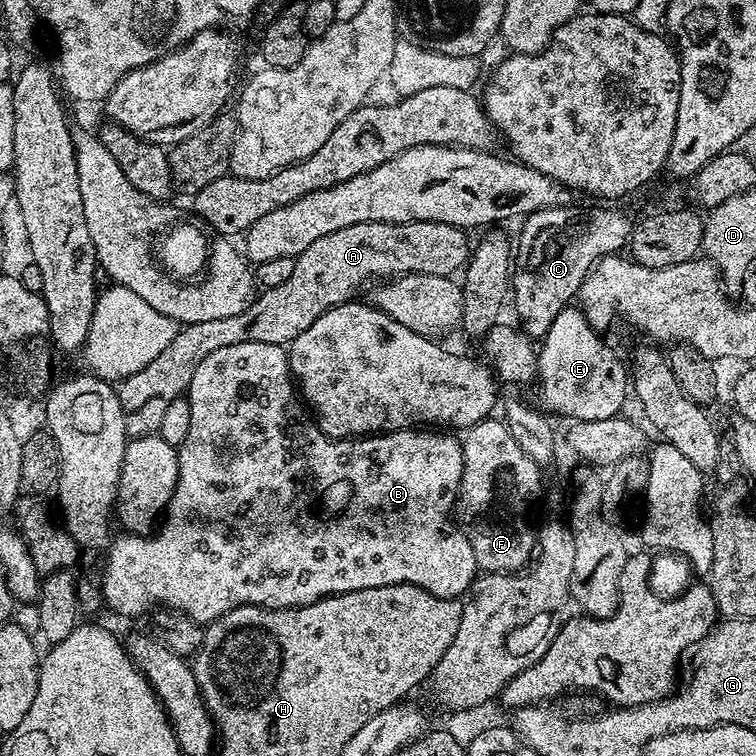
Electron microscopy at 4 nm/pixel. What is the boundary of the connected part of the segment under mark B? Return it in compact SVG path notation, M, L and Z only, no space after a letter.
M238 342L234 346L222 346L222 350L214 350L214 354L210 354L210 358L202 358L202 362L198 362L198 366L190 378L190 386L186 393L186 399L190 406L190 431L186 433L186 438L178 445L178 482L176 483L172 500L167 506L166 515L163 517L162 527L155 534L149 534L147 536L134 536L131 534L117 535L106 549L106 555L108 557L104 560L104 573L101 574L100 580L98 579L98 587L103 603L105 605L109 604L118 615L144 616L151 608L156 608L159 604L165 604L168 607L166 609L171 610L173 613L188 616L196 624L207 626L212 621L219 619L220 616L226 615L227 612L233 611L236 608L242 608L247 604L253 604L256 608L271 608L273 610L278 608L304 608L308 604L313 604L324 599L326 596L341 596L354 590L370 590L371 588L394 586L395 584L413 584L430 594L441 596L447 600L463 597L471 589L478 575L474 550L470 546L468 535L464 533L463 528L454 519L456 491L460 489L460 478L462 476L462 466L464 465L464 446L457 437L456 440L452 437L455 435L449 434L444 430L401 430L398 432L373 434L363 438L332 440L320 429L319 424L306 411L305 405L298 395L297 385L294 383L292 368L288 364L287 351L281 345L271 344L270 342Z

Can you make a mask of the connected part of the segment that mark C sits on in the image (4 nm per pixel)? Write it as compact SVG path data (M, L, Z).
M561 206L559 208L543 208L537 212L531 212L528 216L523 217L520 228L520 244L515 245L514 248L514 275L512 278L512 286L510 289L510 300L514 305L516 303L516 312L520 315L518 321L519 327L533 338L543 338L550 330L550 326L554 326L554 320L558 318L558 314L562 314L562 310L569 307L577 299L580 287L588 273L592 271L594 265L603 260L604 257L610 256L621 251L620 247L627 245L632 239L632 229L634 227L634 220L631 220L624 212L619 212L616 208L588 208L585 212L571 212L571 207Z

